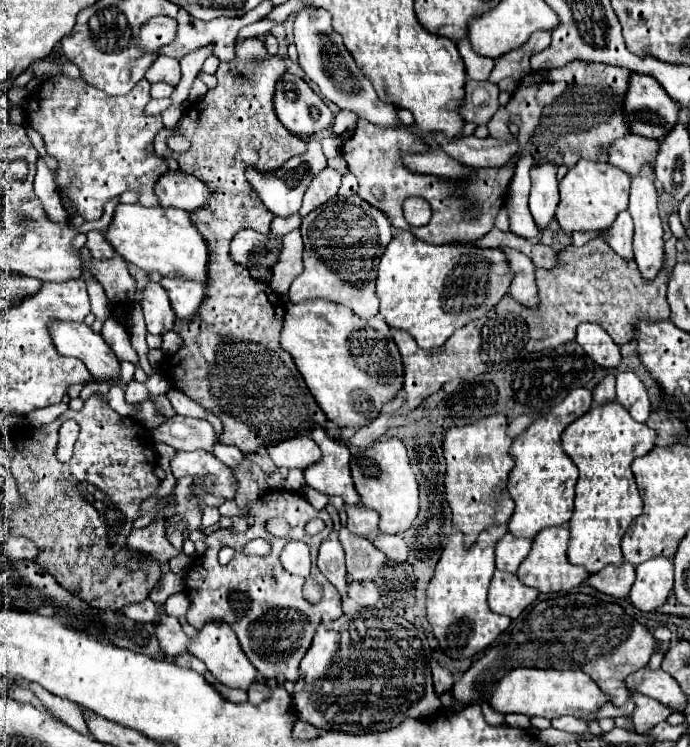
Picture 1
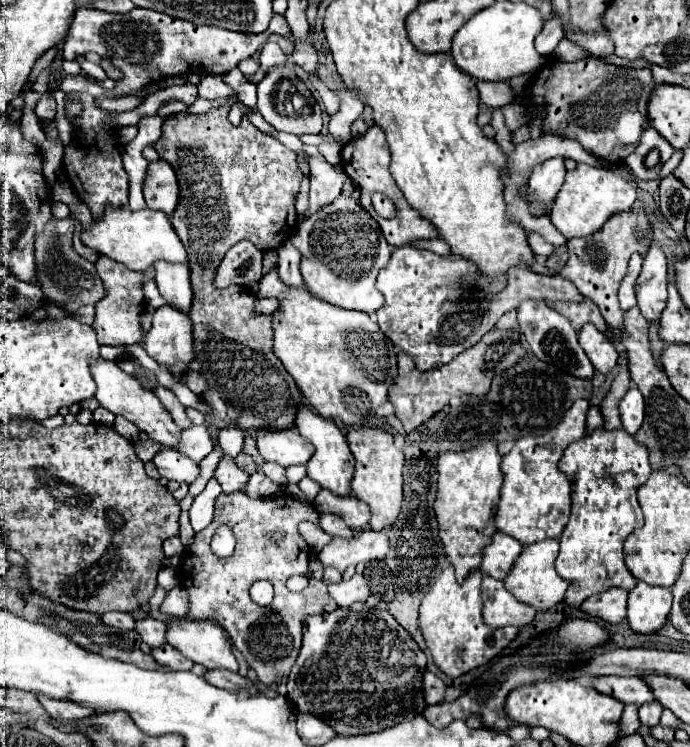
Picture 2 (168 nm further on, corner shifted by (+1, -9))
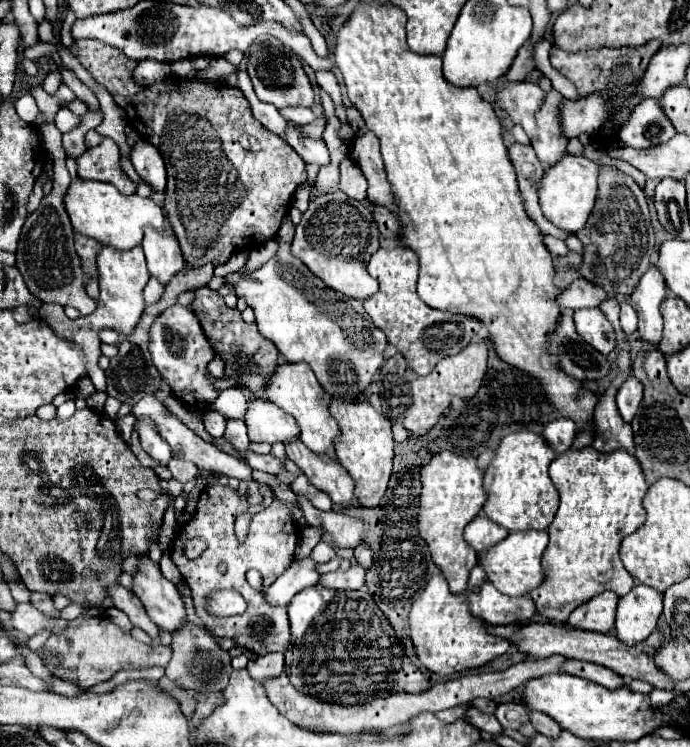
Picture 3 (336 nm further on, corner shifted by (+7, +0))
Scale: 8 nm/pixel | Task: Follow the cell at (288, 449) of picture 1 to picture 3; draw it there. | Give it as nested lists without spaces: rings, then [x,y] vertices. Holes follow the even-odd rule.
[[[252,398],[248,402],[244,422],[248,426],[248,436],[252,442],[274,444],[286,442],[300,434],[296,420],[266,398]]]

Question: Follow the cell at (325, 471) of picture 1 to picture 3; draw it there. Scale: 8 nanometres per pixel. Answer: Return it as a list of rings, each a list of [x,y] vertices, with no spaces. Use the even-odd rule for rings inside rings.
[[[278,360],[278,366],[272,374],[272,378],[266,384],[266,394],[268,400],[272,400],[274,404],[278,404],[282,410],[286,410],[288,414],[292,414],[296,418],[296,424],[300,428],[300,440],[316,454],[332,454],[334,450],[334,438],[340,434],[338,422],[330,416],[328,412],[328,404],[324,400],[324,388],[320,386],[320,382],[316,380],[314,372],[310,370],[310,366],[306,362],[286,362],[286,360]]]

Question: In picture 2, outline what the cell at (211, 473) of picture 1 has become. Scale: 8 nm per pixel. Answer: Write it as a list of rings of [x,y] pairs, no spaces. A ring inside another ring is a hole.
[[[160,451],[160,455],[154,457],[154,465],[162,477],[184,481],[188,485],[192,485],[200,477],[198,463],[184,455],[176,455],[176,451]]]

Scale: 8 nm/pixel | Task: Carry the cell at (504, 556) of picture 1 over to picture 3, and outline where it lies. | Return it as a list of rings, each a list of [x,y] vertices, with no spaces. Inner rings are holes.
[[[478,514],[470,526],[466,526],[464,530],[464,538],[466,542],[476,550],[482,552],[494,544],[498,544],[500,540],[504,540],[508,536],[508,530],[494,524],[490,518],[486,518],[484,514]]]

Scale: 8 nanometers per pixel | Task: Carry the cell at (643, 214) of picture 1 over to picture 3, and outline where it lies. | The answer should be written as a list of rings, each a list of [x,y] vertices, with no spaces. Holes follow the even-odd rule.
[[[656,266],[642,276],[640,284],[630,296],[630,304],[638,314],[638,334],[640,340],[658,346],[662,340],[662,316],[660,302],[666,298],[666,284]]]

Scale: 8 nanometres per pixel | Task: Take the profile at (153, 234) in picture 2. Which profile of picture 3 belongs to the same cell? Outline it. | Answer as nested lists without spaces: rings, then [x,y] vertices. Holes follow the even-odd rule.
[[[74,178],[70,182],[68,192],[64,194],[64,208],[76,232],[86,234],[118,250],[130,250],[142,244],[144,226],[154,226],[156,230],[164,230],[166,226],[164,210],[152,198],[140,198],[138,194],[124,196],[118,192],[116,186],[110,186],[106,182],[96,182],[96,180]]]

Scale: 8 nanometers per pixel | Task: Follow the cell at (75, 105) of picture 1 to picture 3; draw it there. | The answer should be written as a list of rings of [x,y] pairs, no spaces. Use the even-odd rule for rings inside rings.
[[[104,138],[98,146],[88,148],[78,158],[78,176],[84,180],[104,180],[114,184],[122,194],[134,194],[136,184],[120,168],[118,144]]]

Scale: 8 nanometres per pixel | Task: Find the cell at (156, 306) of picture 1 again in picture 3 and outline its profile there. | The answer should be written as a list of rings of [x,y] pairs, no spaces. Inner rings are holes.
[[[174,304],[170,310],[158,316],[158,320],[152,326],[152,338],[150,338],[150,354],[154,360],[154,366],[158,368],[160,376],[172,386],[172,392],[182,404],[186,404],[190,410],[206,412],[210,404],[218,398],[220,390],[210,380],[208,362],[216,358],[214,348],[210,346],[200,320],[196,314],[180,304]]]

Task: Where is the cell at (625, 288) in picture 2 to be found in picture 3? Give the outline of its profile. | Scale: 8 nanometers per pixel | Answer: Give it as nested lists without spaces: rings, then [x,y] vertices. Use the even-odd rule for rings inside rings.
[[[626,302],[624,306],[620,306],[620,328],[626,336],[630,336],[632,332],[636,332],[636,326],[638,326],[638,318],[636,318],[636,312],[634,308],[630,306],[630,302]]]

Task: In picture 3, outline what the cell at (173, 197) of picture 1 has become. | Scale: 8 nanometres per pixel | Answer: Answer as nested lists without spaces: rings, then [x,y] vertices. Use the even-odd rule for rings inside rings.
[[[140,138],[132,146],[130,160],[132,160],[136,172],[152,186],[154,194],[162,196],[162,192],[166,188],[166,166],[164,166],[160,152],[150,142]]]

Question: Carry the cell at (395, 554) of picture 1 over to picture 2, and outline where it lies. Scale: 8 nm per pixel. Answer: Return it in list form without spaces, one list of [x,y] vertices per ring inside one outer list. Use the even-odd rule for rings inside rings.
[[[362,531],[354,535],[352,539],[334,537],[320,553],[318,559],[326,565],[332,565],[340,571],[344,571],[350,565],[368,563],[368,561],[380,561],[388,555],[390,541],[386,533],[376,531]]]

